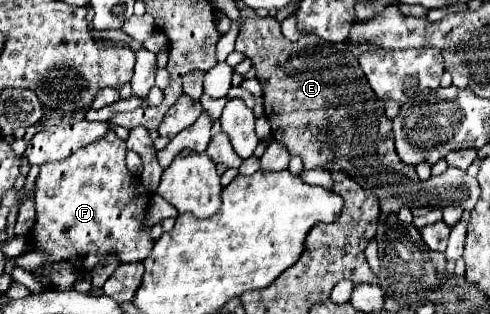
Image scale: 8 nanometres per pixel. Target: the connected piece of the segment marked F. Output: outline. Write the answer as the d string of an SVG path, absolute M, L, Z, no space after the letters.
M109 130L103 138L97 142L91 142L89 146L83 146L75 154L71 154L67 160L57 164L41 166L41 172L35 180L35 224L29 232L29 244L35 252L45 254L45 262L35 268L33 276L39 280L45 290L49 290L47 278L41 274L41 270L47 264L57 262L69 262L81 272L91 272L101 258L115 256L121 262L143 262L153 246L155 240L151 238L151 228L145 230L145 210L149 208L149 192L141 184L137 176L131 176L125 166L125 142L117 138L113 130Z

